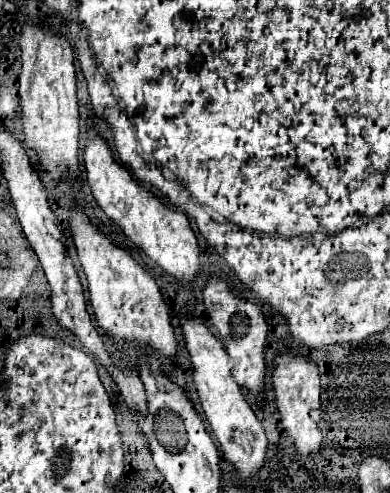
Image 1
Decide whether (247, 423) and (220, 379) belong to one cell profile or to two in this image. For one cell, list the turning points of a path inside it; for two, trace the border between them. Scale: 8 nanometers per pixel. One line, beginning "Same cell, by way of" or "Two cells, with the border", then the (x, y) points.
Same cell, by way of (227, 419)

